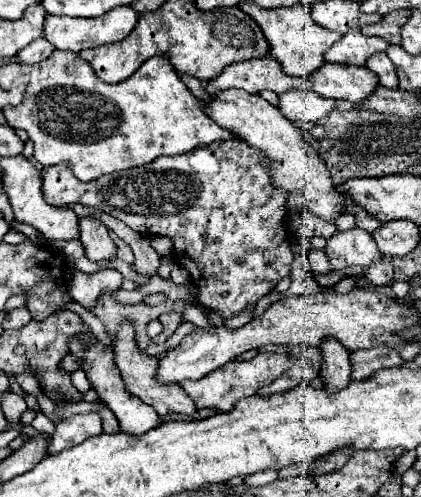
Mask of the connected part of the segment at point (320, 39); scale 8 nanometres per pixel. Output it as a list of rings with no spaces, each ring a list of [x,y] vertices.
[[[244,2],[244,4],[238,4],[238,8],[242,12],[246,12],[248,16],[252,16],[256,20],[256,24],[260,24],[260,30],[264,32],[264,38],[268,38],[268,46],[270,46],[268,54],[282,64],[282,70],[288,76],[300,76],[300,78],[310,76],[324,62],[324,52],[336,40],[342,38],[342,34],[314,24],[314,20],[310,16],[310,8],[304,6],[304,4],[294,4],[290,8],[266,10],[266,8],[258,8],[250,2]]]

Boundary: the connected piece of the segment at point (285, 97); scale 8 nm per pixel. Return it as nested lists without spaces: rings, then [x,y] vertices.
[[[292,90],[278,96],[280,112],[290,122],[316,122],[338,106],[338,100],[326,100],[310,90]]]

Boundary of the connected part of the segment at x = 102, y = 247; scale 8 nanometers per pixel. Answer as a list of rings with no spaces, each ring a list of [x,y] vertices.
[[[98,218],[80,220],[80,240],[84,244],[86,256],[92,262],[102,262],[116,258],[116,244],[108,234],[108,228]]]

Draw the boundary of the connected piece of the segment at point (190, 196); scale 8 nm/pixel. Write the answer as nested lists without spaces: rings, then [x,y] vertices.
[[[240,138],[220,140],[220,144],[210,144],[184,156],[160,156],[144,168],[130,168],[92,182],[80,182],[66,164],[58,164],[44,172],[44,196],[52,206],[84,204],[112,214],[144,236],[172,238],[178,264],[190,272],[198,286],[198,302],[220,310],[226,318],[242,312],[246,304],[256,304],[292,268],[294,254],[287,239],[286,194],[272,188],[260,154]]]

